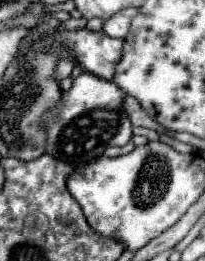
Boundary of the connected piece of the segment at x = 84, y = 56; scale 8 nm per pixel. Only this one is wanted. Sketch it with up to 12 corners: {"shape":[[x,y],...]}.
{"shape":[[55,32],[87,72],[113,80],[121,38],[103,32]]}

